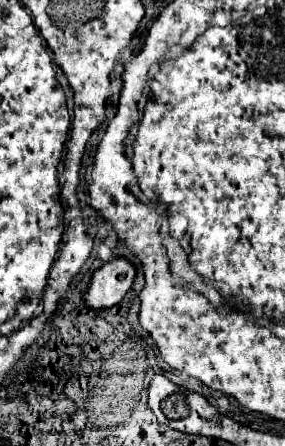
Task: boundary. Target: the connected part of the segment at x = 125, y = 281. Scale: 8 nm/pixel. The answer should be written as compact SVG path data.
M112 259L94 271L92 283L84 291L90 309L108 309L124 299L134 281L134 267L126 259Z

